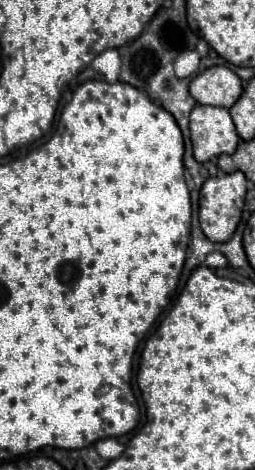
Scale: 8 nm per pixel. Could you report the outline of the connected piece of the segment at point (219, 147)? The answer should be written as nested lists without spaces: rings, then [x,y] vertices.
[[[195,105],[191,111],[191,143],[197,161],[209,161],[223,153],[233,153],[239,145],[239,135],[231,115],[223,107]]]

